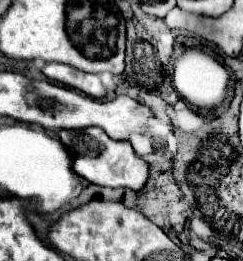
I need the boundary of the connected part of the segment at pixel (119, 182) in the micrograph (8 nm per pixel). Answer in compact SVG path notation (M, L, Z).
M101 128L61 130L59 138L73 156L73 170L85 180L107 188L141 190L145 186L149 178L149 164L135 154L133 146L127 140L111 140Z

